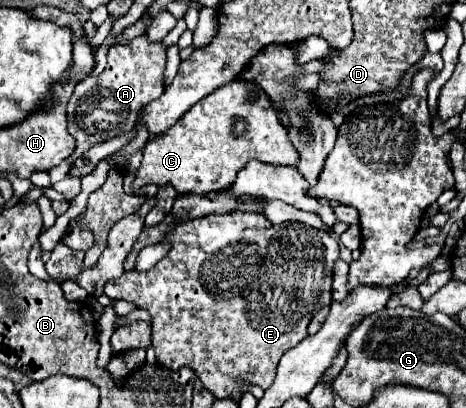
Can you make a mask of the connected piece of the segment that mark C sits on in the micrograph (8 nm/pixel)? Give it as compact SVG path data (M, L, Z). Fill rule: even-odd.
M234 79L198 101L162 137L146 143L132 191L136 193L136 187L152 183L156 187L172 185L178 195L208 195L224 191L234 183L236 173L252 159L296 167L300 157L266 93L256 83Z

